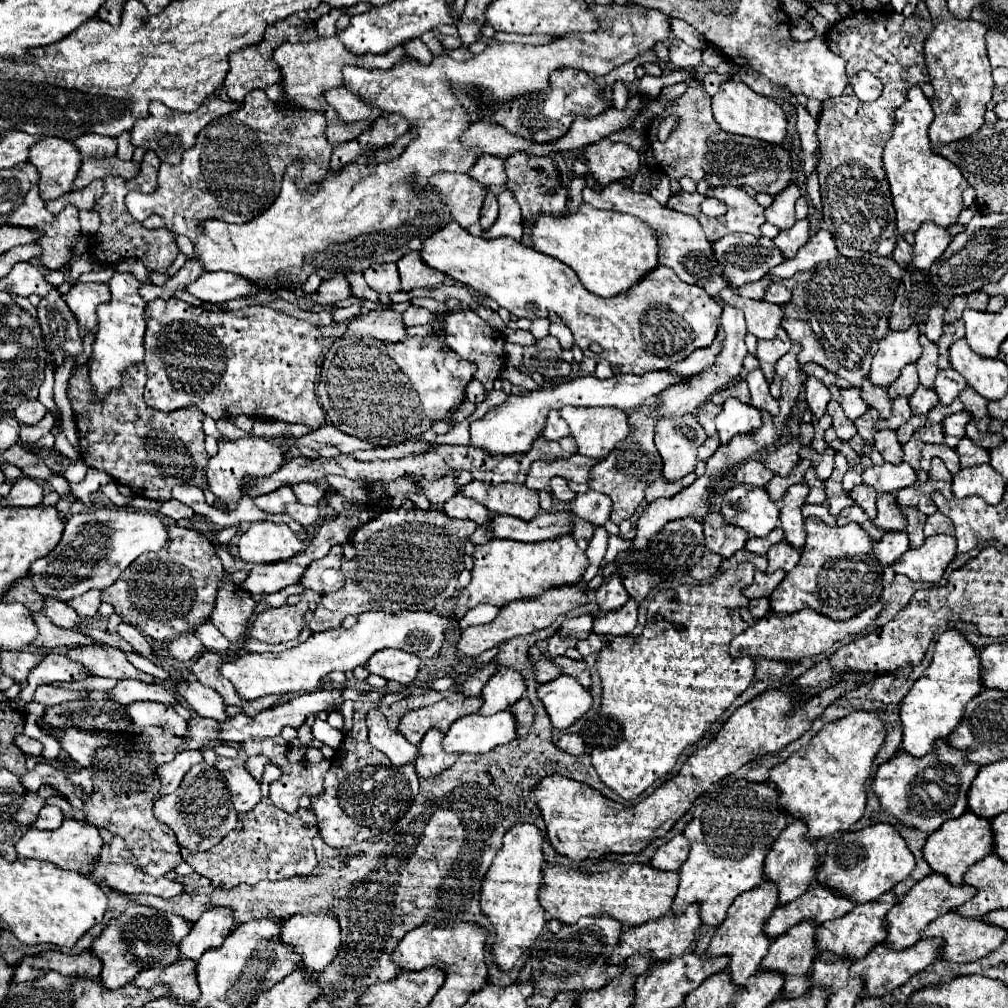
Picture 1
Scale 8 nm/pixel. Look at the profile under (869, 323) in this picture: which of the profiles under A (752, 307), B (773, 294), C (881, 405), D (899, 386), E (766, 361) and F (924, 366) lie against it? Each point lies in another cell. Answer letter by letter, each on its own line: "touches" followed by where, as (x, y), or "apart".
A: touches (784, 318)
B: touches (787, 288)
C: touches (862, 382)
D: apart
E: touches (787, 334)
F: apart

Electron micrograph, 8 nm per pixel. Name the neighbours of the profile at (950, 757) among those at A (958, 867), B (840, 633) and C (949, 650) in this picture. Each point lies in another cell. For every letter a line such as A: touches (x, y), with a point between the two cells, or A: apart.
A: touches (948, 820)
B: apart
C: touches (924, 754)

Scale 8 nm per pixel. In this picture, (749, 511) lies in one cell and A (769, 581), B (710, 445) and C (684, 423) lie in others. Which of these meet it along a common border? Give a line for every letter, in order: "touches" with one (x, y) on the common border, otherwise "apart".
A: apart
B: apart
C: apart

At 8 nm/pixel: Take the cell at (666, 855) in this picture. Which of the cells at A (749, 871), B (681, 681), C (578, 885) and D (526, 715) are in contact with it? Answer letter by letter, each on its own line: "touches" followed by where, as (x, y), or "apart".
A: touches (688, 851)
B: apart
C: touches (662, 870)
D: apart

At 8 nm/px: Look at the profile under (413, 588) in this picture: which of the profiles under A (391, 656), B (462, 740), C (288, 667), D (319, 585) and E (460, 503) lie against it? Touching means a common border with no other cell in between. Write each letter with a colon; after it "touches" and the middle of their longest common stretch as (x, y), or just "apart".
A: apart
B: apart
C: touches (394, 612)
D: touches (344, 579)
E: touches (458, 518)

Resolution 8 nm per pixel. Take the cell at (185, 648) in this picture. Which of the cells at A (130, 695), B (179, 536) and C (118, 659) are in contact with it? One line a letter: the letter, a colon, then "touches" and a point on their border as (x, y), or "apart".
A: apart
B: touches (181, 634)
C: apart

